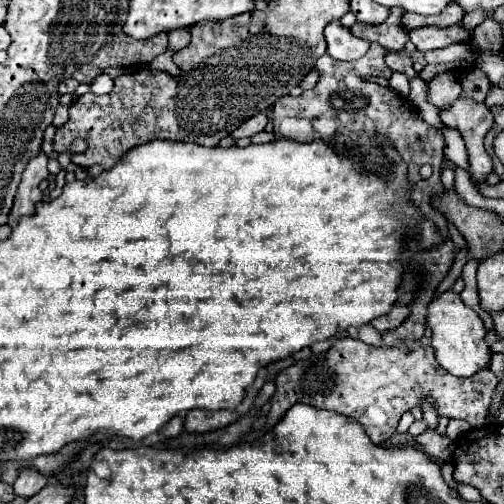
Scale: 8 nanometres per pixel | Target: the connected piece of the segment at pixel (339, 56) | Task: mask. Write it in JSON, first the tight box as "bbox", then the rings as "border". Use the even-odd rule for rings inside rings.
{"bbox":[325,21,369,61],"border":[[[333,21],[325,27],[325,39],[327,39],[327,53],[337,61],[357,61],[369,49],[367,41],[355,37],[339,21]]]}

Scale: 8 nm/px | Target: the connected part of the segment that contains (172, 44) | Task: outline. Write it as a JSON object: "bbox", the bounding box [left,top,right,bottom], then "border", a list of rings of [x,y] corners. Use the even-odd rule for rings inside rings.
{"bbox":[169,27,191,51],"border":[[[183,27],[183,29],[179,29],[179,31],[171,31],[171,33],[169,33],[169,49],[179,51],[179,49],[183,49],[183,47],[189,43],[189,39],[191,39],[189,27]]]}

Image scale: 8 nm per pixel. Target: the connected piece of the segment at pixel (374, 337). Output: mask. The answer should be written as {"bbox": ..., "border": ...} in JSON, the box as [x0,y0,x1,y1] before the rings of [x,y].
{"bbox":[347,325,381,345],"border":[[[363,325],[363,327],[349,327],[347,329],[349,337],[355,337],[355,339],[361,339],[369,345],[381,345],[381,335],[379,331],[375,331],[371,325]]]}

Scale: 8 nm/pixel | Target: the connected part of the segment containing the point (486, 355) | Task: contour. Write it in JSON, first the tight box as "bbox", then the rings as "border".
{"bbox":[427,289,491,377],"border":[[[451,289],[443,291],[441,295],[437,295],[429,303],[429,307],[427,307],[427,327],[433,333],[431,347],[435,349],[435,357],[437,357],[439,365],[443,369],[447,369],[449,373],[459,375],[459,377],[471,377],[479,369],[489,365],[491,351],[483,341],[485,325],[483,325],[481,317],[471,307],[467,307],[455,291],[451,291]]]}

